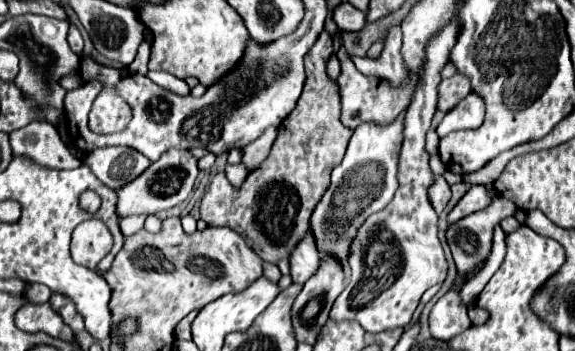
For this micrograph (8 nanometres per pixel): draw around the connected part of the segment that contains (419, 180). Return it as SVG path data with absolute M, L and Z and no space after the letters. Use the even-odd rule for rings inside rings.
M453 17L451 23L445 25L427 45L427 61L421 71L421 81L403 121L403 145L397 165L399 189L385 209L373 213L361 225L355 245L351 245L351 281L329 313L329 319L333 321L357 321L369 333L407 327L421 295L445 279L447 261L437 239L437 213L427 197L433 173L429 169L429 155L425 153L425 133L431 125L433 113L437 111L439 71L447 63L451 45L455 45L455 33L459 33L459 23Z

